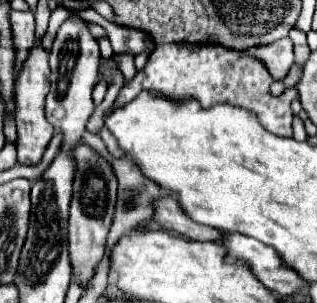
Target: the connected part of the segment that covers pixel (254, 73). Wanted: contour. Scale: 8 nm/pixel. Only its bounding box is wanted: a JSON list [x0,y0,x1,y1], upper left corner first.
[114,40,298,136]

